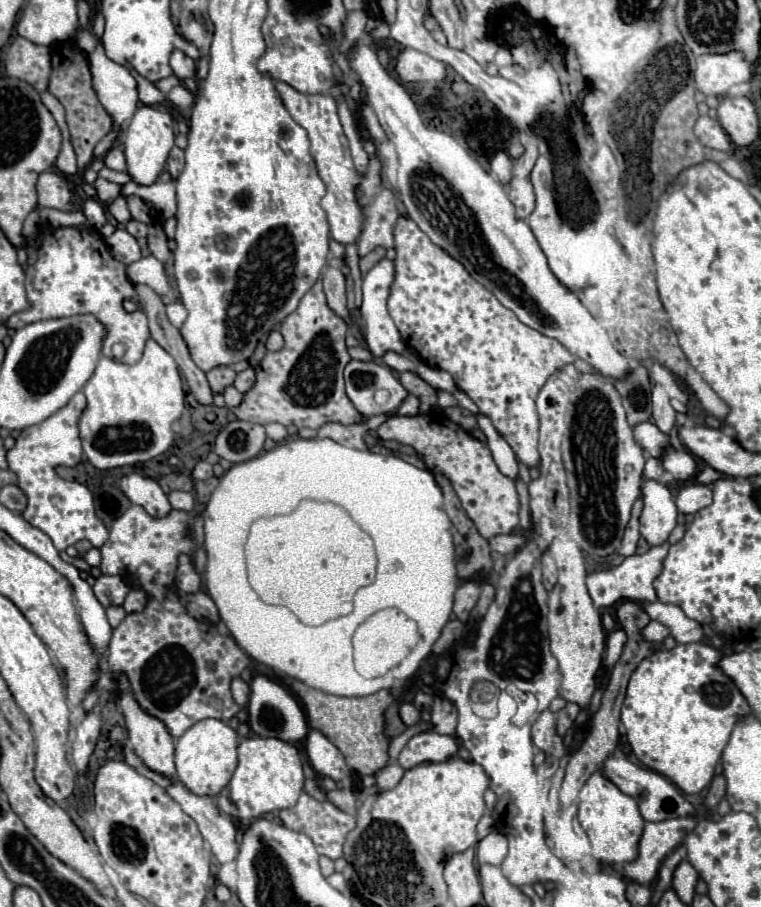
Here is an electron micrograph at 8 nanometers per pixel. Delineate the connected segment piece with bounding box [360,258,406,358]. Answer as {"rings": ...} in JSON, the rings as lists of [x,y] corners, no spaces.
{"rings":[[[384,258],[380,260],[366,276],[364,276],[364,284],[362,284],[362,294],[364,294],[364,300],[362,300],[362,308],[360,308],[360,318],[362,318],[362,330],[364,330],[364,340],[370,348],[370,352],[378,358],[382,356],[386,350],[394,350],[398,354],[404,352],[406,344],[402,342],[388,310],[386,310],[386,300],[388,300],[388,294],[390,294],[390,286],[394,282],[394,262]]]}

